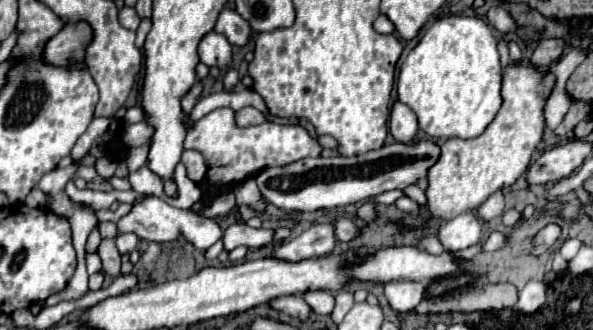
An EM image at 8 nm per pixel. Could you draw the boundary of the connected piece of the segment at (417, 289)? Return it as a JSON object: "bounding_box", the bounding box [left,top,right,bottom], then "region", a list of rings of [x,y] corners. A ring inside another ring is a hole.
{"bounding_box":[385,281,425,313],"region":[[[393,281],[385,283],[385,297],[395,311],[409,313],[421,303],[425,289],[423,281]]]}

